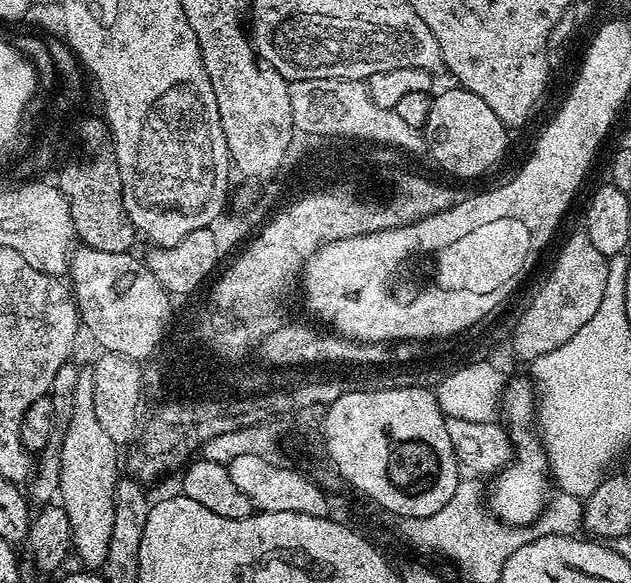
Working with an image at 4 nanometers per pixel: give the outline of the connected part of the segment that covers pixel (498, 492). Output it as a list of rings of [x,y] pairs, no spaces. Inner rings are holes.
[[[530,378],[515,379],[511,384],[504,386],[501,391],[501,407],[505,412],[511,411],[507,415],[506,422],[509,424],[509,434],[511,446],[514,448],[513,458],[502,471],[498,472],[489,483],[489,510],[496,515],[502,523],[509,523],[513,527],[529,527],[540,515],[543,508],[547,506],[549,490],[549,468],[547,465],[547,454],[543,452],[542,442],[537,434],[537,391]]]

